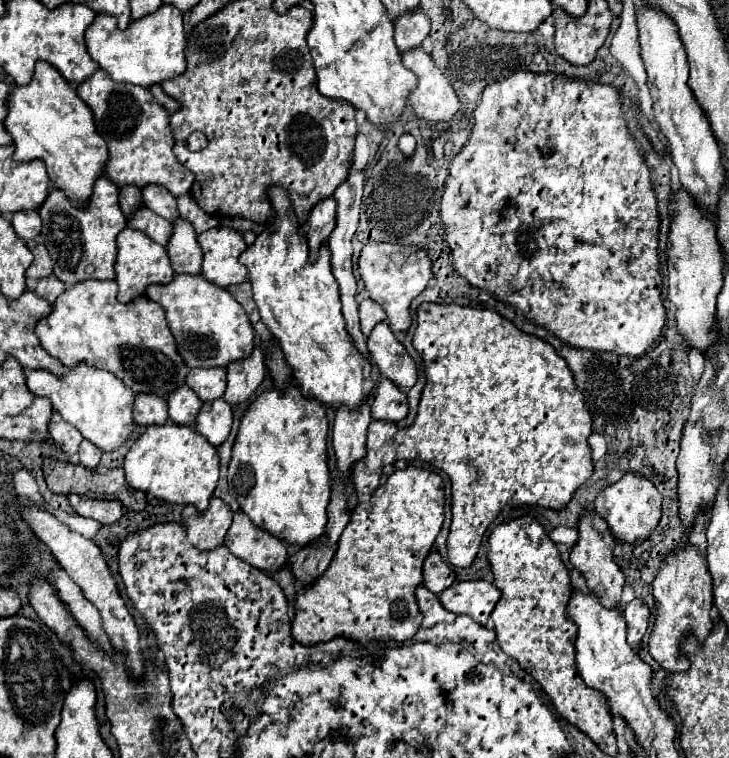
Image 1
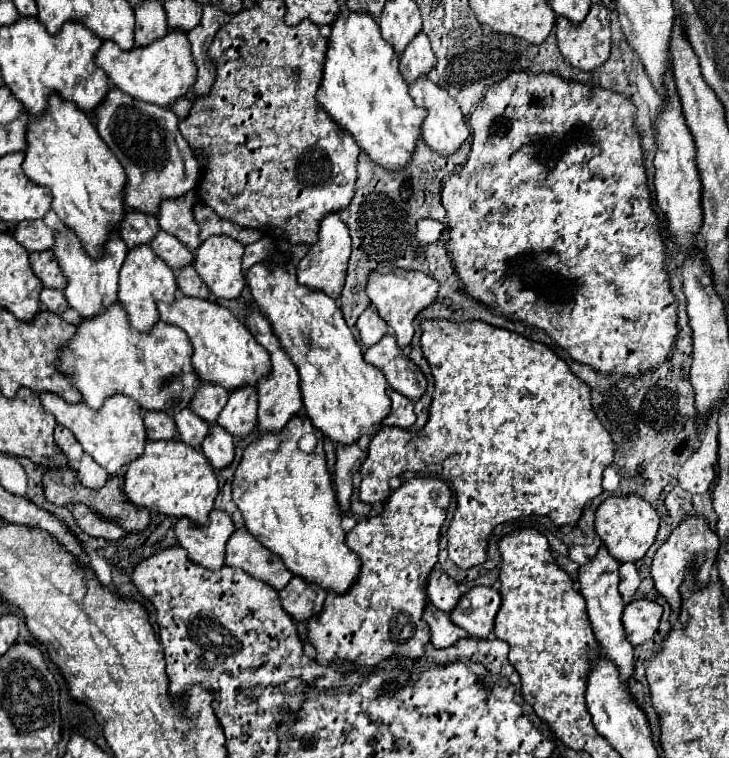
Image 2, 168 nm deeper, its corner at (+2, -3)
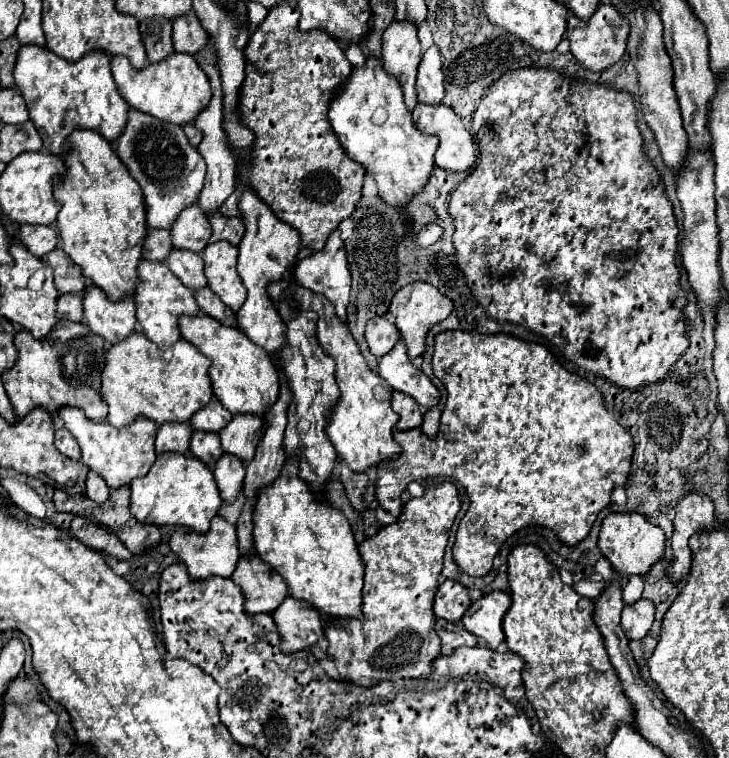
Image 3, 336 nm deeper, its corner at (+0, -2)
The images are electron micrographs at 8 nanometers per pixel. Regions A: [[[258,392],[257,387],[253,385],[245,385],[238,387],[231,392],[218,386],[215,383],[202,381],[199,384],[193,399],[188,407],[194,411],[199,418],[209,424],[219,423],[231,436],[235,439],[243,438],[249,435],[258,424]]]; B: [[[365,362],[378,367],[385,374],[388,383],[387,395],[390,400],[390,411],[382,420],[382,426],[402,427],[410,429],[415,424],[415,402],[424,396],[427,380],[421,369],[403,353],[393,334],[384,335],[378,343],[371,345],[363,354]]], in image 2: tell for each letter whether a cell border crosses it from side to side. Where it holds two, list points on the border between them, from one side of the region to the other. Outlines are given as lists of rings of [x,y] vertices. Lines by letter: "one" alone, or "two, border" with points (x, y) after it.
A: two, border (229, 392), (225, 404), (215, 419), (216, 421)
B: two, border (388, 387), (391, 386), (414, 402)

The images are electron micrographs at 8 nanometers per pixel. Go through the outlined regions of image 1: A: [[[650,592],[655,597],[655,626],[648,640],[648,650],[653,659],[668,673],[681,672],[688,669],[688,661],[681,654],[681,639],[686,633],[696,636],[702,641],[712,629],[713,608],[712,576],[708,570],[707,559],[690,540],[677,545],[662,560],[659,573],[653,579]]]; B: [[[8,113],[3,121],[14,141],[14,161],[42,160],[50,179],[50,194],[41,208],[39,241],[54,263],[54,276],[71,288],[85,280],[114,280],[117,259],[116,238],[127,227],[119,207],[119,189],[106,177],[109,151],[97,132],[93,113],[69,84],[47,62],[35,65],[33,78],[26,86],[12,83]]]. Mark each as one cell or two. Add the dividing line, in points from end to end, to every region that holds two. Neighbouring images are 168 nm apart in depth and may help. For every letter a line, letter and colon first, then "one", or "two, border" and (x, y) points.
A: one
B: two, border (105, 176), (94, 182), (90, 197), (83, 206), (74, 206), (60, 190), (51, 188)

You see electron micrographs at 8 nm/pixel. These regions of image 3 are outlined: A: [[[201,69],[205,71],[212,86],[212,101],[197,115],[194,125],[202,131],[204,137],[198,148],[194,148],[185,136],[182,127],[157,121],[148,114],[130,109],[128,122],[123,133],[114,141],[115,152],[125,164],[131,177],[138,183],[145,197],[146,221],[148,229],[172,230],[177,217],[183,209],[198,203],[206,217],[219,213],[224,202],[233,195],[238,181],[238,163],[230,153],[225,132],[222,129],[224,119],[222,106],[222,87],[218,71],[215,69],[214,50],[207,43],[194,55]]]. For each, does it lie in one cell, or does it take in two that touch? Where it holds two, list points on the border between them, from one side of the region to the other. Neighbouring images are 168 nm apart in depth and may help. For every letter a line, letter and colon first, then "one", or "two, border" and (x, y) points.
A: two, border (198, 148), (206, 168), (204, 182), (197, 198), (198, 202)

